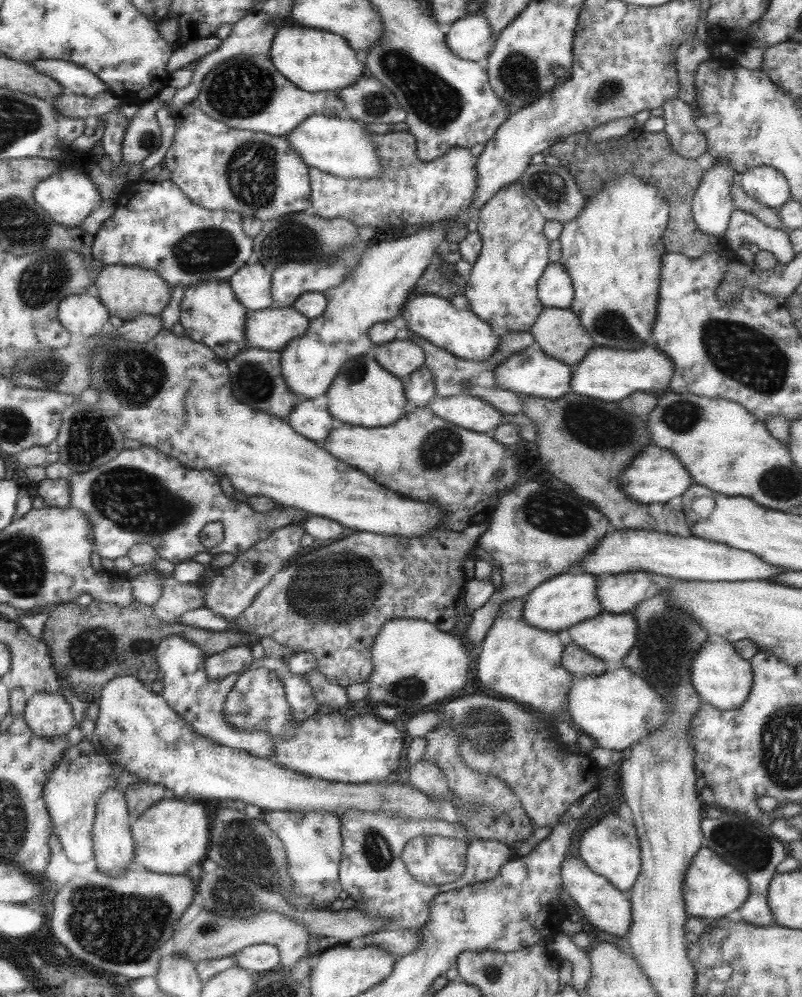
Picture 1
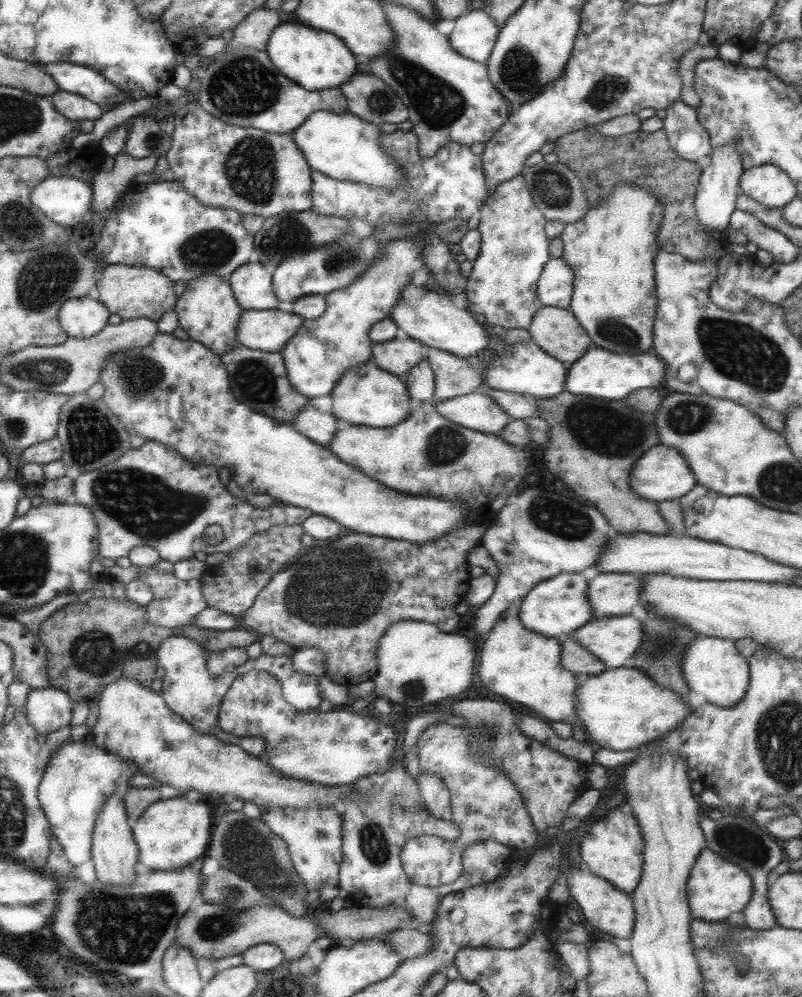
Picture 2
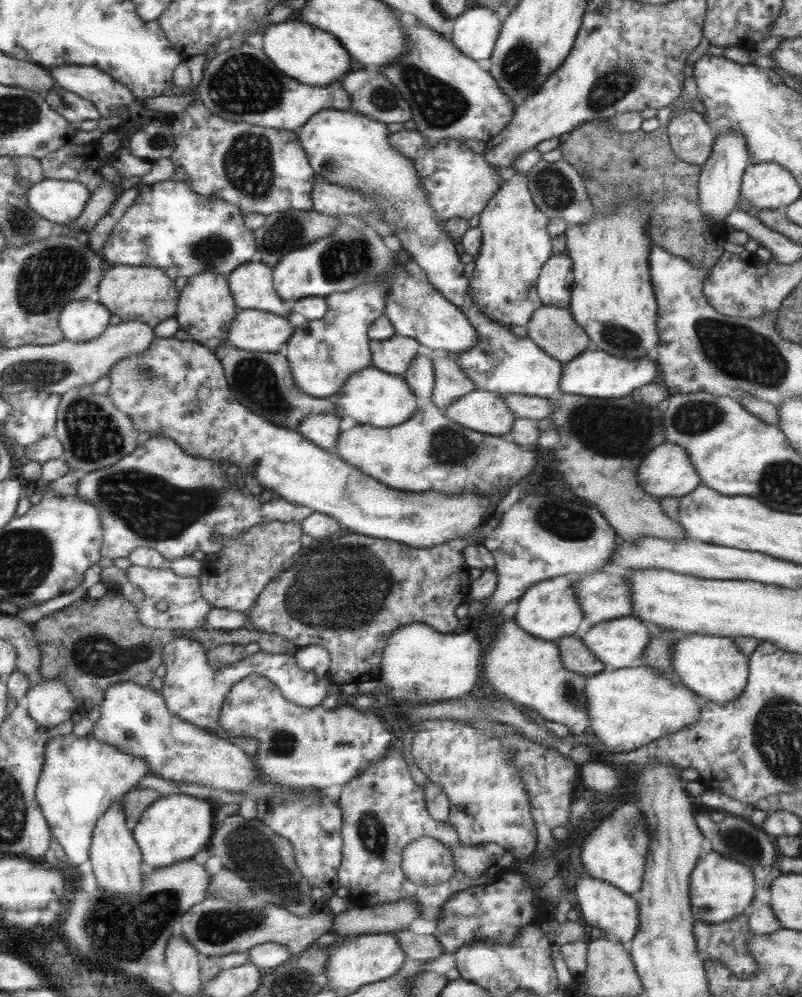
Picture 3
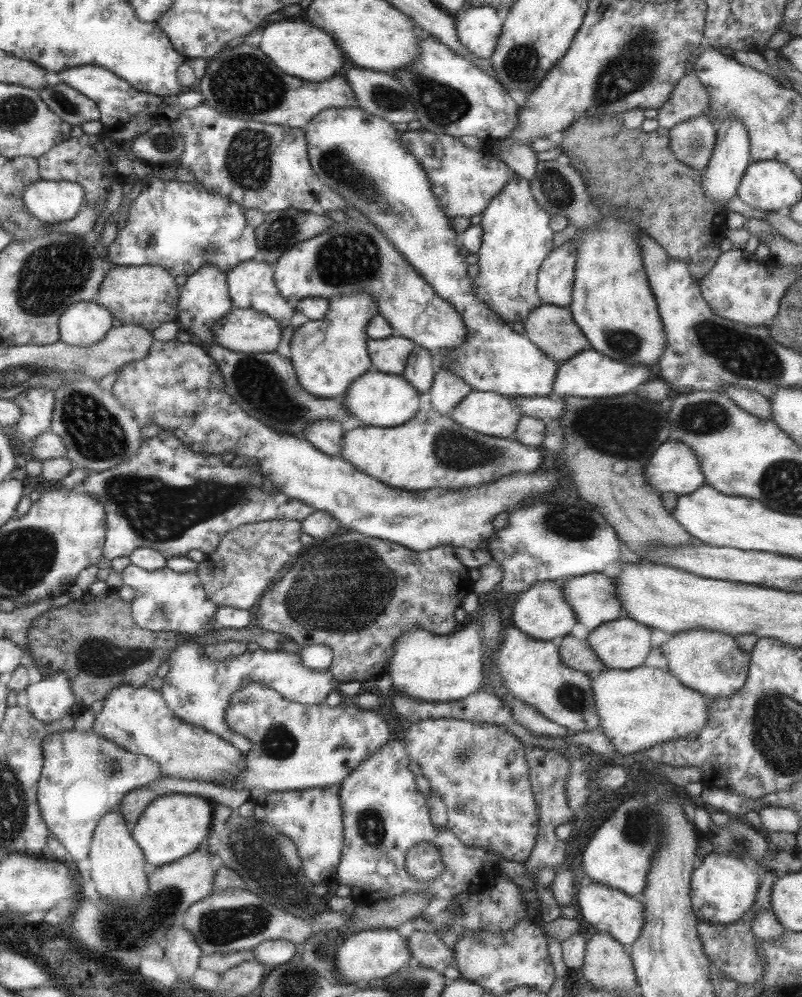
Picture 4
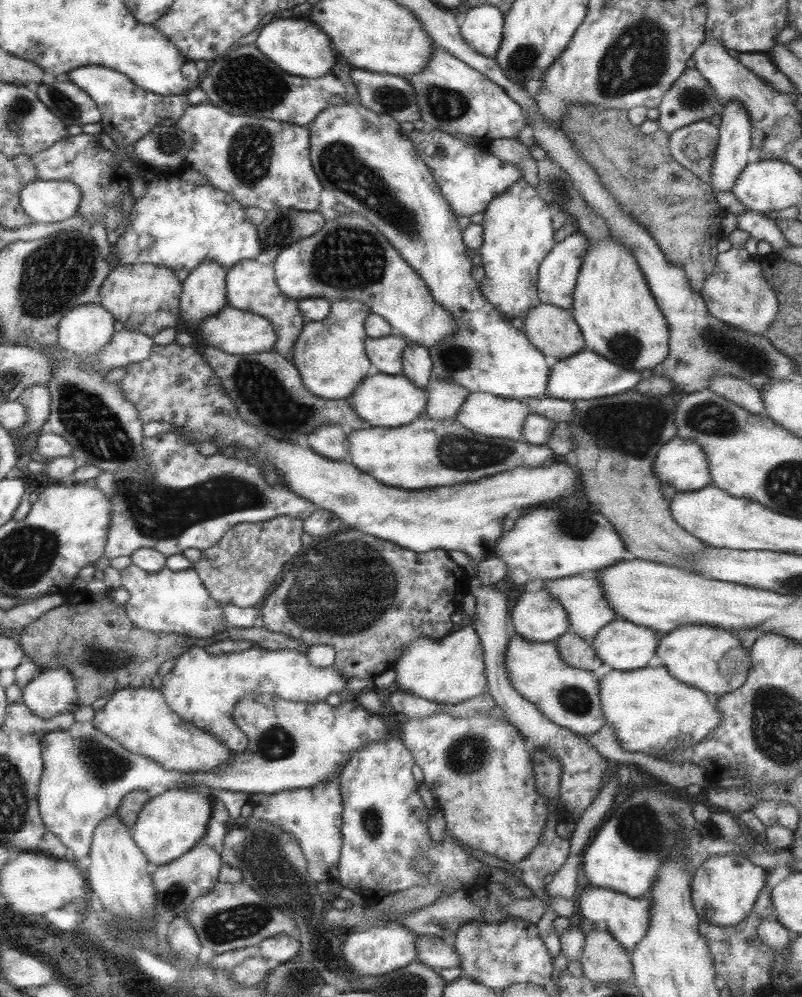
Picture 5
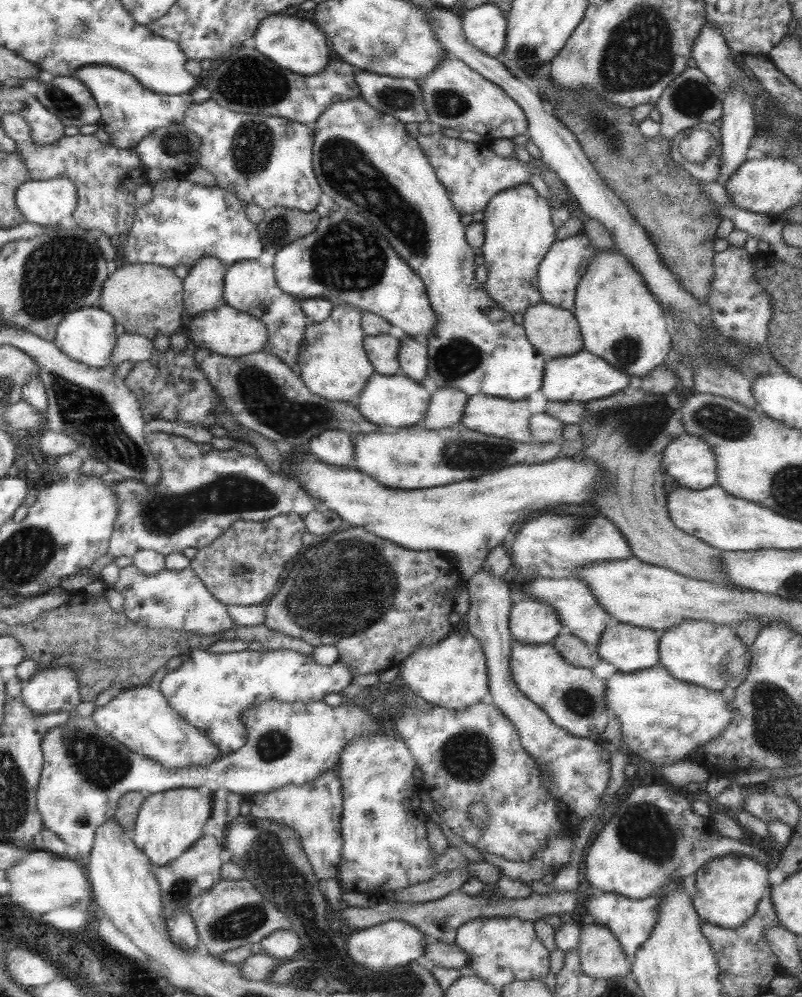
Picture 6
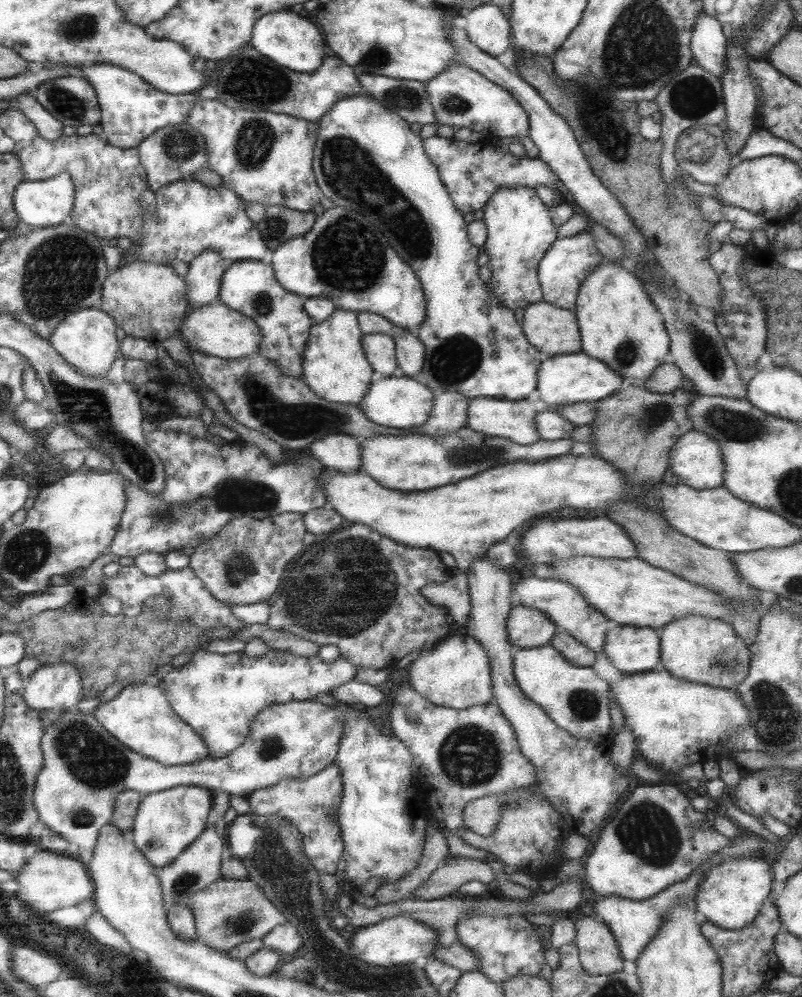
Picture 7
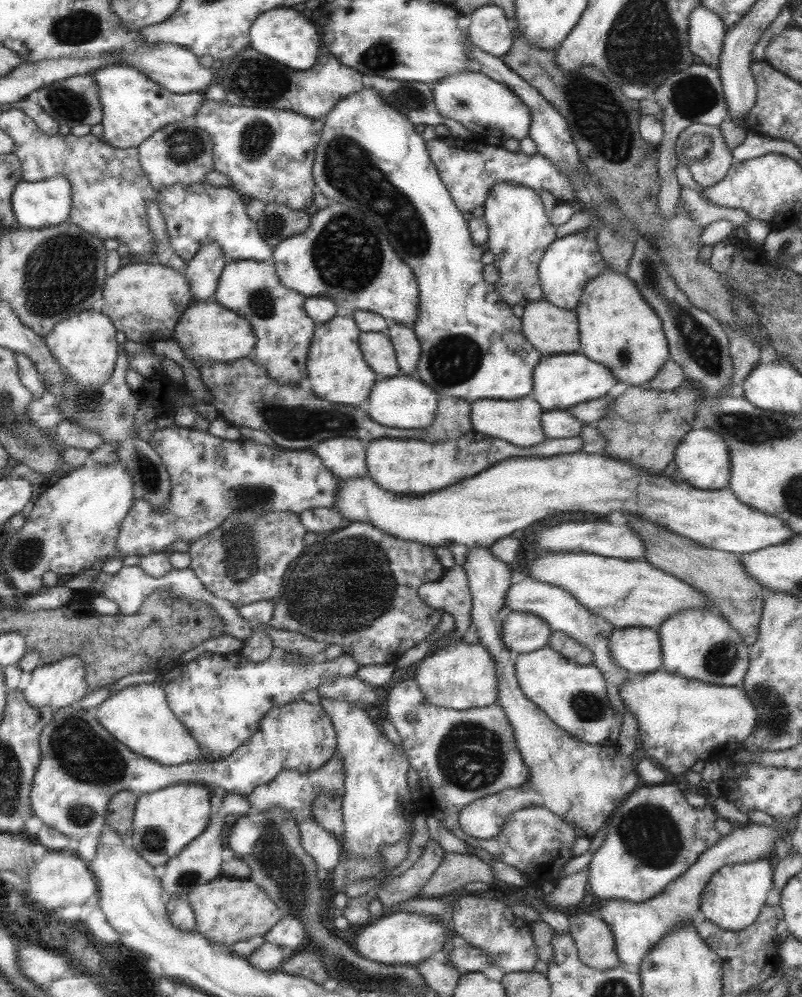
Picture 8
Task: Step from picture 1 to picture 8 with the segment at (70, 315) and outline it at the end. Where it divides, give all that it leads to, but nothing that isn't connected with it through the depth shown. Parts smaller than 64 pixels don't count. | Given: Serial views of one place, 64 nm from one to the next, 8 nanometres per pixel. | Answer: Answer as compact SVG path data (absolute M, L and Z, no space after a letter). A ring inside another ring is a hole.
M91 309L61 320L43 340L68 380L82 391L84 388L98 388L112 376L122 349L116 341L116 334L116 327L110 318Z

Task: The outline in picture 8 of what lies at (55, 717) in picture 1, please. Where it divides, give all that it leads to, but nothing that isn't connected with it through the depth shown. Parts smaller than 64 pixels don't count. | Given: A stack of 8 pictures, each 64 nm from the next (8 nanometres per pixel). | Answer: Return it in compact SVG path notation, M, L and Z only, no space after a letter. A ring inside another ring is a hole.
M80 655L37 666L28 686L21 690L34 708L58 710L82 700L88 692L86 667Z

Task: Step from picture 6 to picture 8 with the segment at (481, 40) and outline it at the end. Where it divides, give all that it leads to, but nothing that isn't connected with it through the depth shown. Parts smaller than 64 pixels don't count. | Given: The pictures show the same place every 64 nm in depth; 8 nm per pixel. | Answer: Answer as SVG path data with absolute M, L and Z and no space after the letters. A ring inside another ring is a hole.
M494 5L476 8L465 31L471 44L495 57L504 56L515 37L504 11Z

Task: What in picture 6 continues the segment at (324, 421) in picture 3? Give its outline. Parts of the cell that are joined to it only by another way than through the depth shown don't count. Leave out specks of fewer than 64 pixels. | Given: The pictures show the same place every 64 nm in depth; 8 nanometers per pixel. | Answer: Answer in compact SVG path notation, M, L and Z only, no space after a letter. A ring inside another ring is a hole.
M322 430L306 444L309 454L330 466L354 466L354 435L343 430Z

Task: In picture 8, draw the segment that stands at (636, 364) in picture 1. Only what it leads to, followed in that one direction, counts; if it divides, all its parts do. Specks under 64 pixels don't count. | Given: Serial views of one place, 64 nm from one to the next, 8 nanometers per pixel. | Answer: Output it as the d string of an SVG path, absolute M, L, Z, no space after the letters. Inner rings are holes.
M576 352L543 356L534 367L532 382L534 382L532 394L534 394L535 401L545 411L552 411L556 409L565 410L582 402L602 398L608 395L610 388L618 380L614 378L614 374L606 366L602 366L602 364L598 364L598 362Z

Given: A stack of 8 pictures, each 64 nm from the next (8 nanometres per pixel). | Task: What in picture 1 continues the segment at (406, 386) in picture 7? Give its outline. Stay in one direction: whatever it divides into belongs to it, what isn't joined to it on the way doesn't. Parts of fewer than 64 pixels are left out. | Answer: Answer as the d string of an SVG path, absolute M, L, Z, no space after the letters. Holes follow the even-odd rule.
M374 346L366 354L342 364L326 396L330 414L336 420L366 428L390 426L410 409L402 379L390 374L390 371L376 362Z

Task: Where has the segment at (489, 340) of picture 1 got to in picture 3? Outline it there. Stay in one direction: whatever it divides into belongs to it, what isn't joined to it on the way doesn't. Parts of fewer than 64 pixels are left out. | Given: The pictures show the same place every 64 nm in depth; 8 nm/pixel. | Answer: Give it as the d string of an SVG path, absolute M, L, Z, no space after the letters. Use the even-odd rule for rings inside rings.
M340 223L333 234L286 253L278 262L278 265L273 268L273 285L278 296L282 298L286 311L292 312L294 303L300 299L308 297L326 298L330 294L348 292L348 290L358 288L362 284L380 280L380 282L388 284L386 290L388 290L390 297L386 299L384 315L394 326L396 336L413 339L421 346L441 354L460 354L462 351L474 347L477 344L476 330L460 308L450 302L448 298L444 298L429 282L423 284L414 280L412 274L406 272L405 268L399 264L400 260L400 255L396 251L388 249L381 234L375 232L372 228L366 225L361 231L356 230L354 226Z

